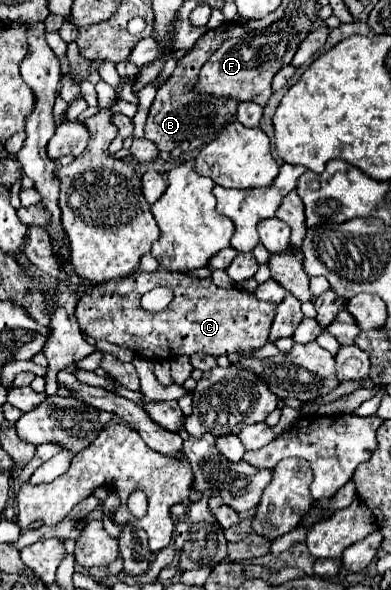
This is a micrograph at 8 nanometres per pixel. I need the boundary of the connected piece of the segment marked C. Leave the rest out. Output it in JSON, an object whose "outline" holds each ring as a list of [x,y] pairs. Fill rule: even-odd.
{"outline":[[[173,271],[131,273],[121,279],[93,285],[77,303],[77,321],[85,335],[105,339],[113,345],[133,349],[145,359],[167,359],[171,355],[229,355],[237,349],[253,351],[267,343],[267,335],[275,317],[275,305],[259,301],[253,293],[231,287],[221,289],[211,279],[191,279]],[[153,287],[169,287],[173,301],[159,313],[145,311],[139,301],[143,291]]]}

